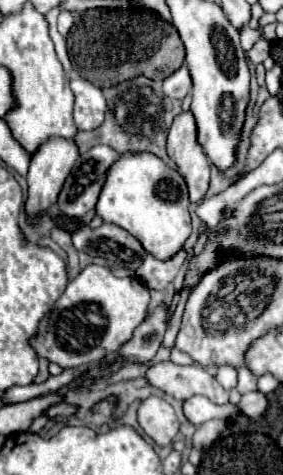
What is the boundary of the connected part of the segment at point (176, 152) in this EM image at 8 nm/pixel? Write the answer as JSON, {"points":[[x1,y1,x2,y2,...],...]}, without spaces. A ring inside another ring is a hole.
{"points":[[183,111,173,119,167,137,167,153,187,181,191,201,199,203,209,187,209,159,197,141,197,127,191,111]]}

